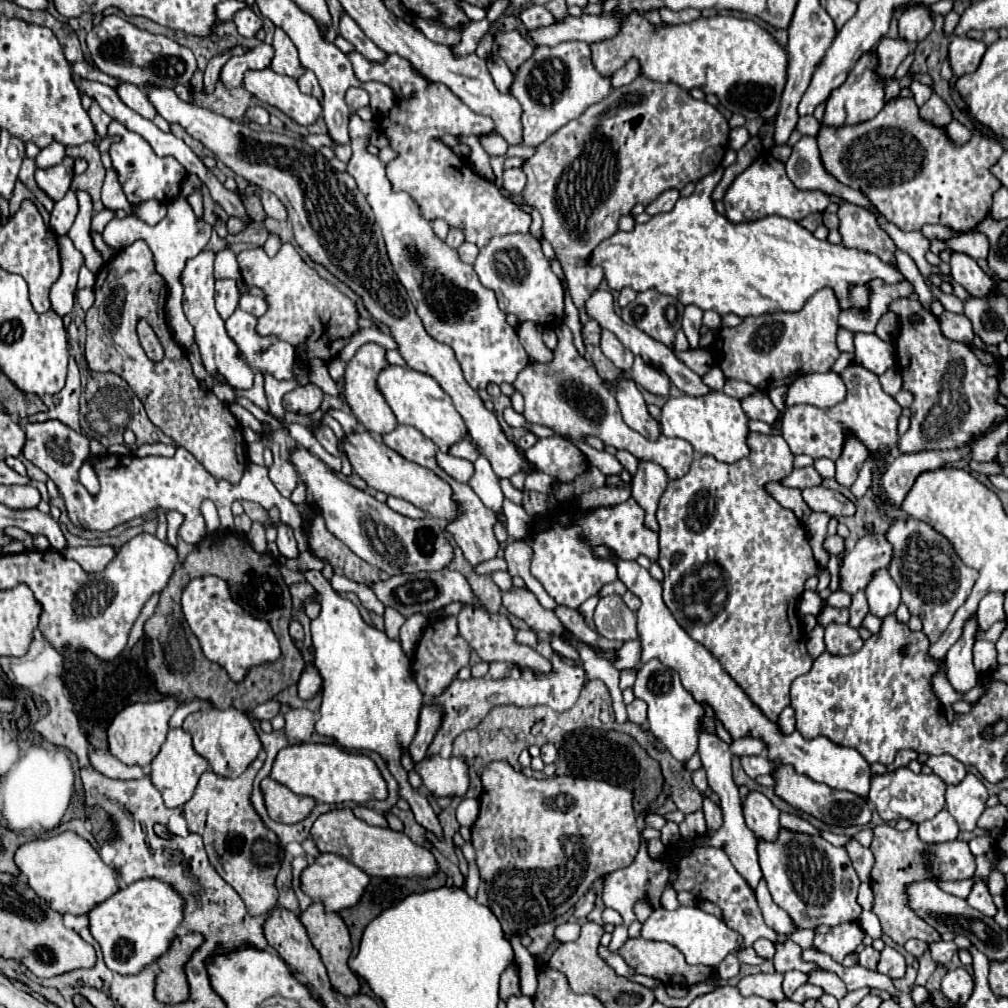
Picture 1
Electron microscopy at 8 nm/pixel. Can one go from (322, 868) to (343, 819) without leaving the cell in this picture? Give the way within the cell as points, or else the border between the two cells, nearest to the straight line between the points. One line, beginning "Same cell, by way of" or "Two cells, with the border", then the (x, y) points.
Two cells, with the border (322, 854), (335, 853), (335, 855), (342, 855), (353, 865), (363, 869), (372, 878)

